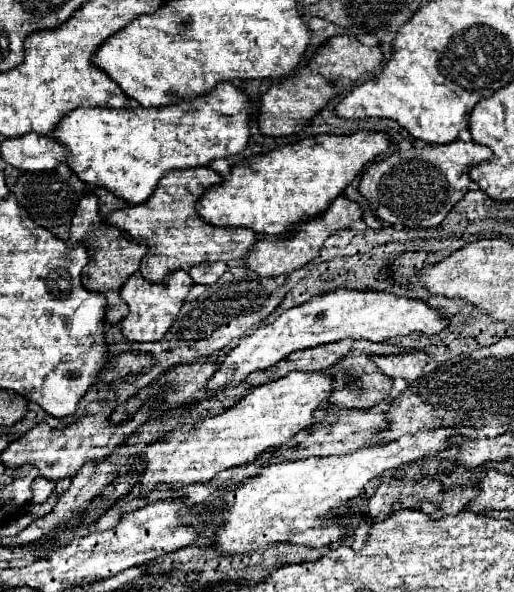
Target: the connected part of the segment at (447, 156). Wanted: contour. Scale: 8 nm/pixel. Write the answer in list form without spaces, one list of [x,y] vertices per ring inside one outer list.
[[[454,141],[448,145],[432,145],[432,147],[424,147],[424,149],[414,149],[410,153],[396,153],[390,155],[382,161],[372,163],[360,181],[360,193],[368,199],[372,211],[376,213],[376,217],[380,217],[382,221],[390,223],[390,225],[404,225],[404,227],[436,227],[442,223],[442,219],[448,215],[448,211],[468,193],[468,185],[470,185],[470,167],[482,163],[482,161],[490,161],[492,159],[492,151],[484,145],[472,143],[472,141]]]

